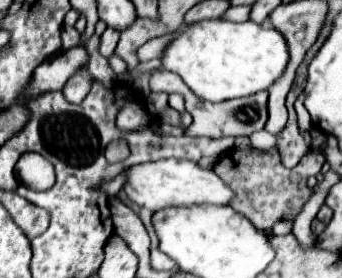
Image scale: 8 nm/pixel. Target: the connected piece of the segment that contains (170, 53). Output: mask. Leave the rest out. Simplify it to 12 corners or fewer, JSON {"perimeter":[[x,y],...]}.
{"perimeter":[[203,20],[161,66],[201,98],[271,88],[289,48],[271,24]]}

